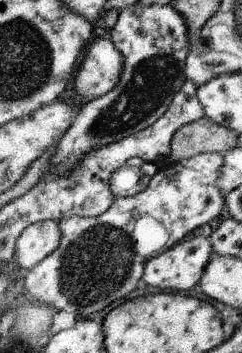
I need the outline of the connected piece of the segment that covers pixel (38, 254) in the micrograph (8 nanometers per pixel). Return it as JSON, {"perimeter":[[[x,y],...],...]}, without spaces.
{"perimeter":[[[47,220],[29,226],[18,241],[17,265],[26,274],[57,251],[62,239],[63,231],[57,220]]]}

